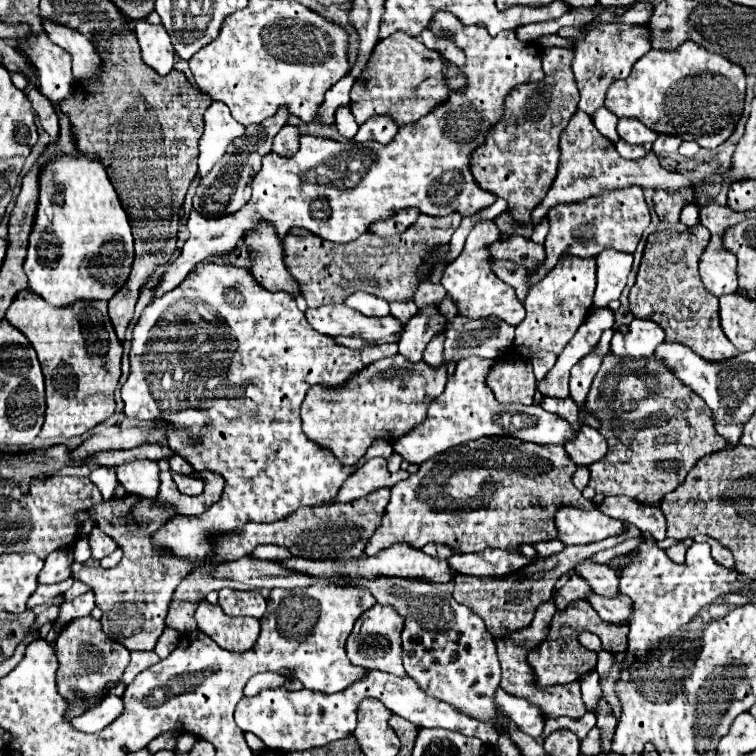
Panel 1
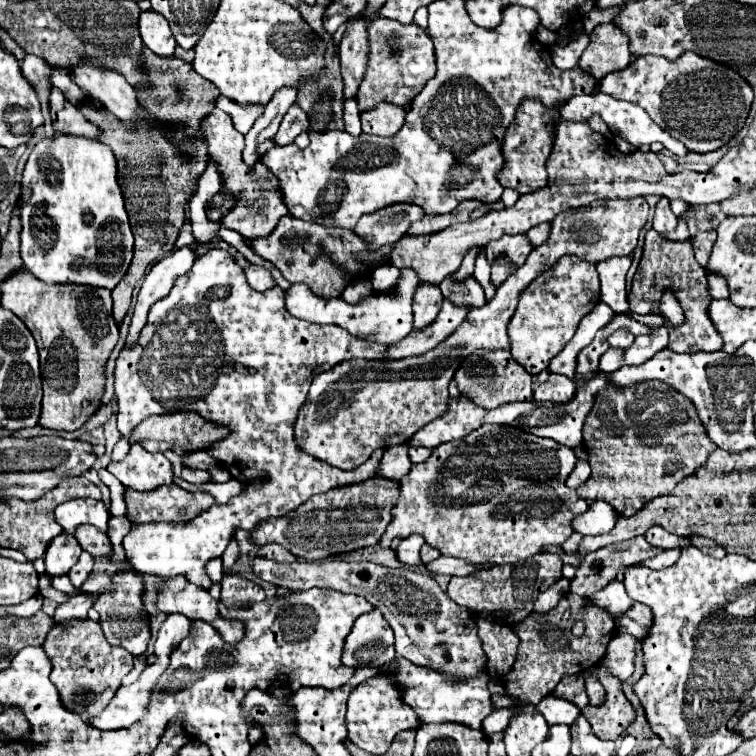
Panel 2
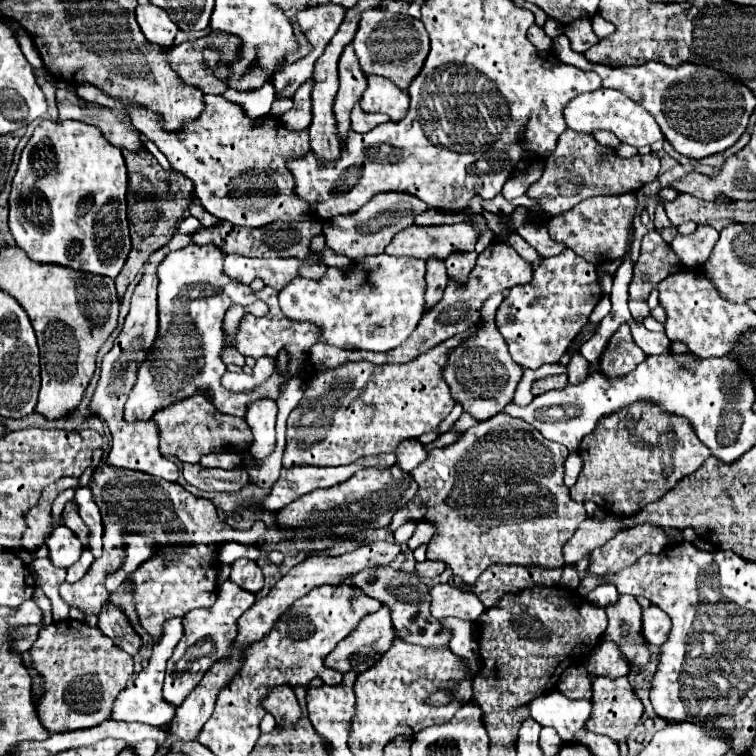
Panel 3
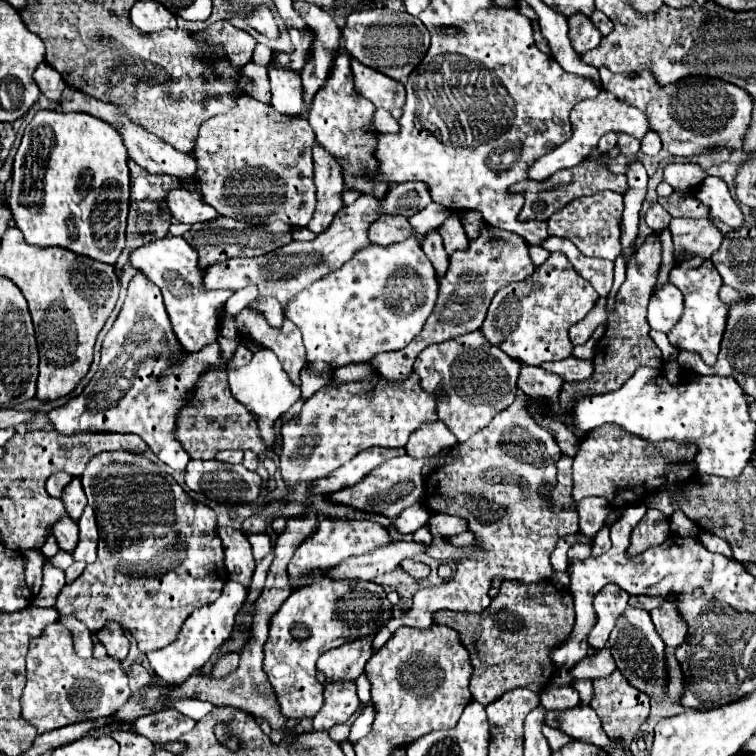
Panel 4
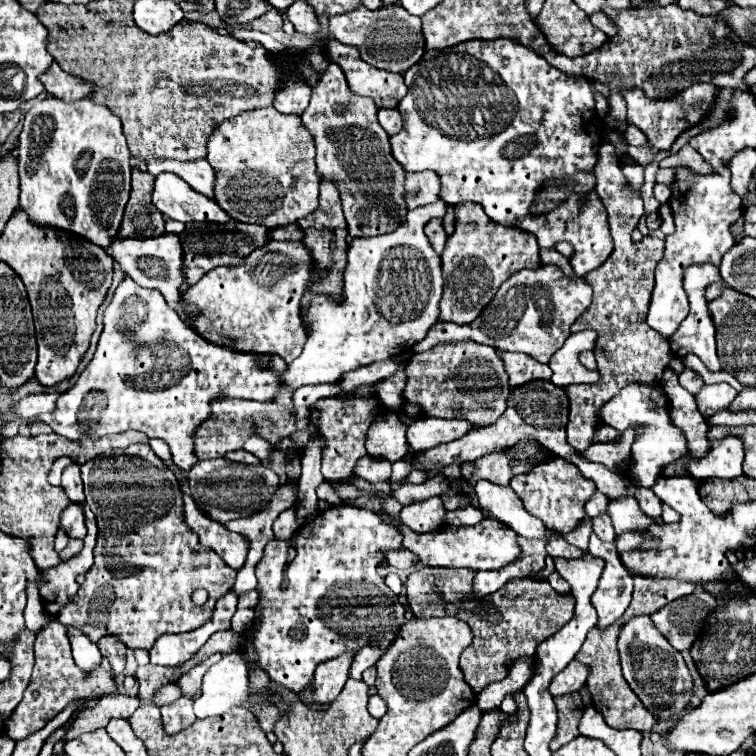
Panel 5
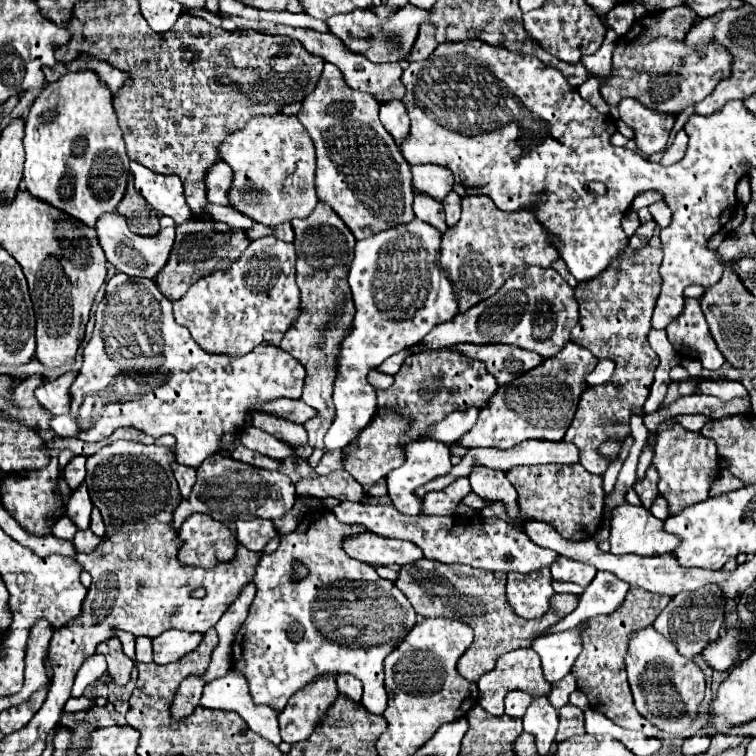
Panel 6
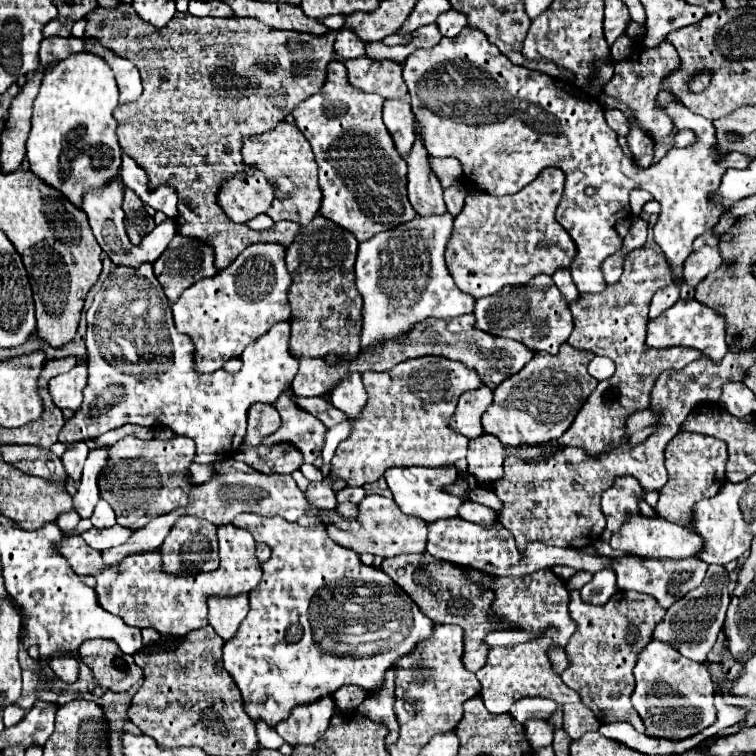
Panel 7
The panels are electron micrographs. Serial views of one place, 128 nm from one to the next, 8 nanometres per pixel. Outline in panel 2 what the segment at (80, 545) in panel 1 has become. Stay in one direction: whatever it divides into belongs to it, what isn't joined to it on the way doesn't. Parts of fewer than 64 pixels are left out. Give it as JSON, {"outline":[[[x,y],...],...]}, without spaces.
{"outline":[[[82,552],[80,560],[78,560],[78,562],[72,566],[72,570],[68,572],[68,578],[72,580],[72,584],[74,584],[76,588],[80,588],[80,586],[86,582],[86,578],[90,576],[92,568],[94,568],[94,558],[92,558],[88,552]]]}

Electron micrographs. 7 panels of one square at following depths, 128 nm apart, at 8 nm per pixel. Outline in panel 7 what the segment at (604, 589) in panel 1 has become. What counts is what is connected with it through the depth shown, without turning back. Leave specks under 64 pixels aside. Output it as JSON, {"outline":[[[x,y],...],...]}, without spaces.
{"outline":[[[652,640],[638,656],[634,676],[636,690],[632,694],[632,702],[636,704],[636,712],[640,714],[650,736],[678,740],[686,734],[694,736],[716,722],[713,682],[706,666],[684,658],[670,644]]]}

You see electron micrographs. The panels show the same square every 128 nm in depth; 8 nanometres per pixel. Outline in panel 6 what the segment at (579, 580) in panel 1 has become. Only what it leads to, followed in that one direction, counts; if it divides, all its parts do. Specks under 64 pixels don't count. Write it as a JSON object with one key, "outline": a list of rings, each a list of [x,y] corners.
{"outline":[[[652,464],[652,466],[646,470],[646,476],[636,482],[636,494],[640,496],[644,508],[650,508],[652,502],[654,502],[654,498],[658,496],[658,480],[660,480],[658,470],[656,470],[654,464]]]}

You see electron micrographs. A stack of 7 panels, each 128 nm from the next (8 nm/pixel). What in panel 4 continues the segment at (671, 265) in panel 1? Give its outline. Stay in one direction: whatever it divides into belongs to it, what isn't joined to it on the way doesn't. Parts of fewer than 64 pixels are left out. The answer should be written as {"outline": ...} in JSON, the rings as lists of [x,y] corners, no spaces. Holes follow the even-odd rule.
{"outline":[[[650,234],[650,238],[636,250],[636,254],[630,258],[630,262],[626,266],[626,280],[620,286],[616,300],[614,300],[614,314],[610,318],[612,326],[606,326],[606,332],[602,336],[602,366],[594,366],[594,374],[588,380],[565,382],[560,390],[562,404],[570,406],[568,402],[577,397],[612,392],[612,390],[620,388],[620,384],[624,384],[624,380],[628,380],[628,376],[632,376],[632,372],[640,366],[660,368],[662,352],[654,344],[652,336],[648,334],[650,328],[646,322],[646,308],[648,308],[648,300],[650,300],[652,288],[658,278],[660,260],[662,260],[660,238],[658,238],[658,234]],[[604,376],[610,376],[610,378],[604,378]]]}

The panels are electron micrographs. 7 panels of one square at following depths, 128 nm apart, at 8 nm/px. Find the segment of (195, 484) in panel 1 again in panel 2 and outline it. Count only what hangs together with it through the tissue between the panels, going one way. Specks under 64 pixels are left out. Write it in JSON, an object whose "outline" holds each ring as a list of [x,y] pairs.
{"outline":[[[184,468],[182,470],[182,480],[190,482],[190,484],[204,484],[210,480],[210,474],[204,472],[204,470],[194,470],[194,468]]]}

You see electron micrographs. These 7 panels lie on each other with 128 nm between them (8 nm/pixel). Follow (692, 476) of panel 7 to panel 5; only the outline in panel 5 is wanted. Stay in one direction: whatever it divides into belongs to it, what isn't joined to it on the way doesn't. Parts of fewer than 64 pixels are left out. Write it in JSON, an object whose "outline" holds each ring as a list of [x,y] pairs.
{"outline":[[[666,366],[664,376],[662,376],[662,388],[672,404],[672,412],[670,412],[670,420],[676,428],[680,428],[686,436],[688,442],[688,454],[682,456],[680,460],[664,466],[660,470],[660,474],[664,478],[668,476],[686,476],[692,478],[686,470],[686,464],[690,460],[700,460],[708,454],[710,450],[710,442],[706,438],[706,430],[708,424],[704,420],[704,416],[698,410],[698,404],[694,400],[694,396],[690,392],[686,392],[680,384],[678,384],[678,376],[672,372],[670,366]]]}

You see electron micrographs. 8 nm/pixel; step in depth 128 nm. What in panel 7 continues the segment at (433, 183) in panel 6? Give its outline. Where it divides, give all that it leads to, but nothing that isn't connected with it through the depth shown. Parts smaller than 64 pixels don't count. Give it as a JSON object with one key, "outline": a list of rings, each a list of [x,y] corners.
{"outline":[[[434,158],[432,160],[432,170],[436,172],[436,176],[440,178],[440,184],[444,188],[458,184],[462,178],[462,164],[456,158]]]}

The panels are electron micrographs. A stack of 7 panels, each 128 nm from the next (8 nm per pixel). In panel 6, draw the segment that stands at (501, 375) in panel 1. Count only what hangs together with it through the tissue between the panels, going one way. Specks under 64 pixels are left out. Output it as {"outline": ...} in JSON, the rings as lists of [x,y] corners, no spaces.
{"outline":[[[424,350],[408,356],[394,374],[394,384],[388,390],[376,390],[378,406],[372,422],[360,432],[356,442],[342,450],[344,470],[358,484],[374,486],[390,470],[402,466],[410,440],[426,438],[434,424],[454,410],[468,406],[484,408],[496,388],[498,382],[480,360],[468,360],[450,350]]]}

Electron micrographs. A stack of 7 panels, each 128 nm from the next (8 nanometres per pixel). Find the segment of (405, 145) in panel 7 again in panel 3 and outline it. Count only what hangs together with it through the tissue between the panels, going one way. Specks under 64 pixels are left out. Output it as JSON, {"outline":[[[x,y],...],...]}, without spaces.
{"outline":[[[356,106],[352,110],[352,130],[356,132],[368,132],[372,130],[374,126],[382,124],[382,122],[388,122],[390,116],[384,116],[384,114],[372,114],[372,112],[364,112],[360,106]]]}

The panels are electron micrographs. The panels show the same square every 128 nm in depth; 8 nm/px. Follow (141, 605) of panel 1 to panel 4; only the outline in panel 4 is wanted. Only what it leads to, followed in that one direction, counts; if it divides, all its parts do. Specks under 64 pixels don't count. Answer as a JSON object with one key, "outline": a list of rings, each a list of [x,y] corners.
{"outline":[[[110,624],[108,628],[102,628],[98,634],[98,640],[108,650],[108,656],[114,656],[116,660],[124,660],[128,656],[128,638],[124,630],[118,624]]]}

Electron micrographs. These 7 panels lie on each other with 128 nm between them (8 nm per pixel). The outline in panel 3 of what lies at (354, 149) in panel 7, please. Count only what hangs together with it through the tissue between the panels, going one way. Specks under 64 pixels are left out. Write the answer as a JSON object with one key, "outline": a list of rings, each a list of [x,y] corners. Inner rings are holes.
{"outline":[[[350,44],[344,48],[340,56],[338,72],[340,72],[340,90],[334,98],[334,118],[336,118],[336,130],[338,130],[340,144],[344,144],[350,132],[350,110],[354,104],[362,100],[362,94],[366,88],[366,76],[360,70],[360,64]],[[468,222],[452,226],[418,226],[412,224],[398,232],[384,252],[392,256],[416,256],[428,260],[436,256],[444,260],[450,252],[470,252],[476,244],[476,230]]]}

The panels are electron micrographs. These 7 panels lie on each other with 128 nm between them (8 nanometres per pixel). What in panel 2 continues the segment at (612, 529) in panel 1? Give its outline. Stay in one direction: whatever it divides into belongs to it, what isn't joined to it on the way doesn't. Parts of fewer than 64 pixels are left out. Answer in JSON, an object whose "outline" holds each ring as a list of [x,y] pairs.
{"outline":[[[594,501],[588,510],[576,518],[576,524],[572,524],[575,532],[580,532],[583,536],[593,536],[610,532],[614,528],[618,514],[610,504]]]}

